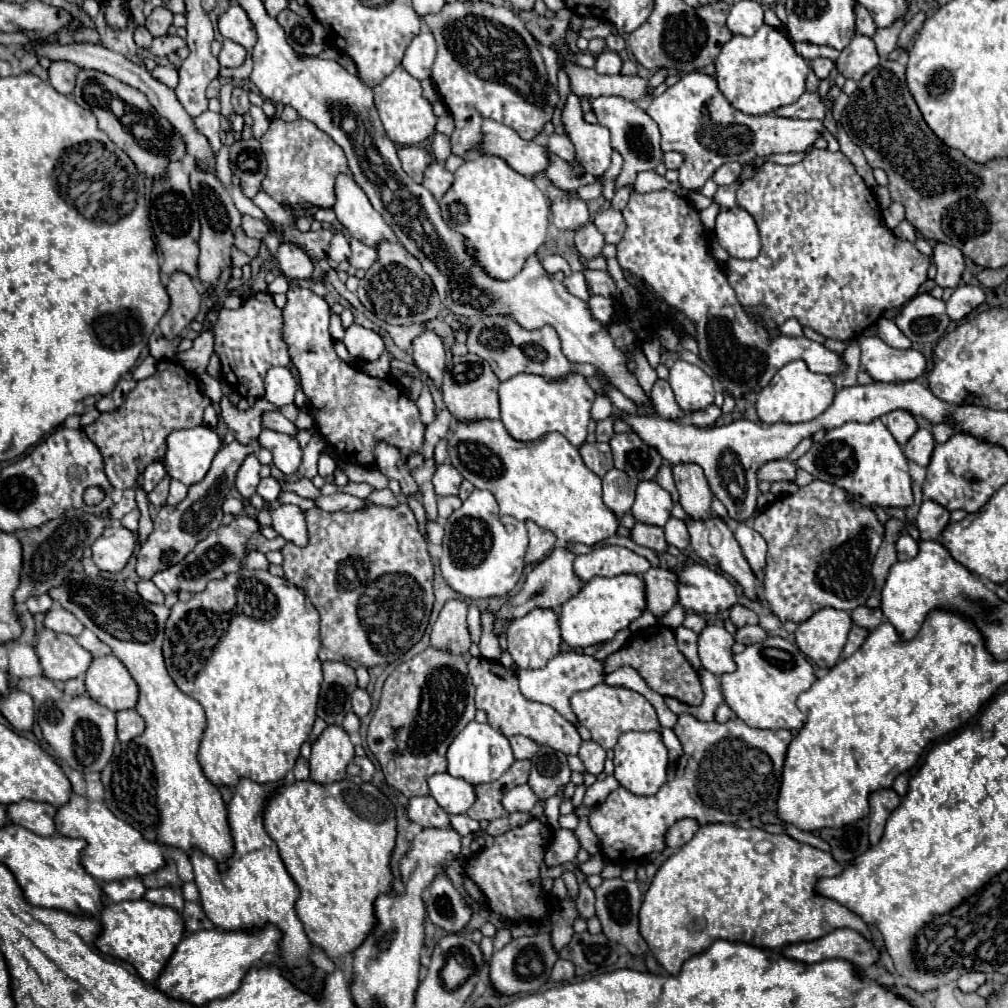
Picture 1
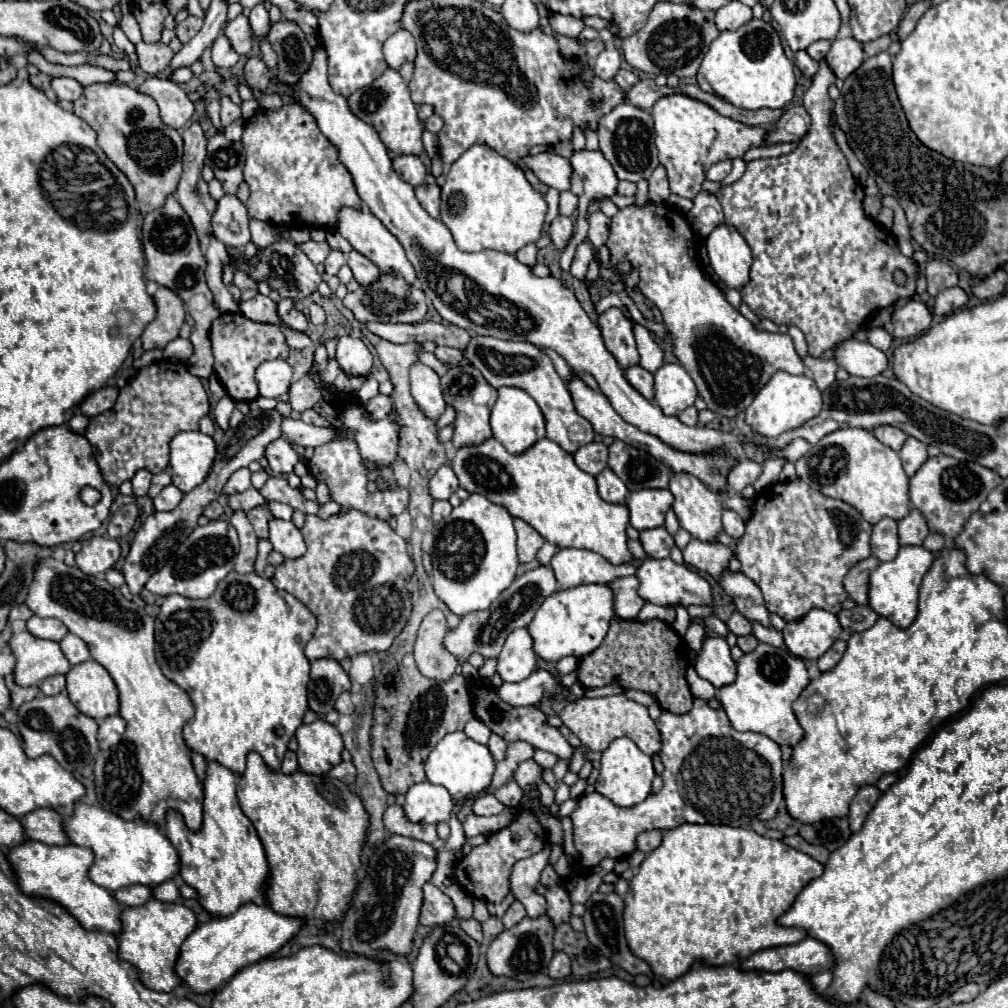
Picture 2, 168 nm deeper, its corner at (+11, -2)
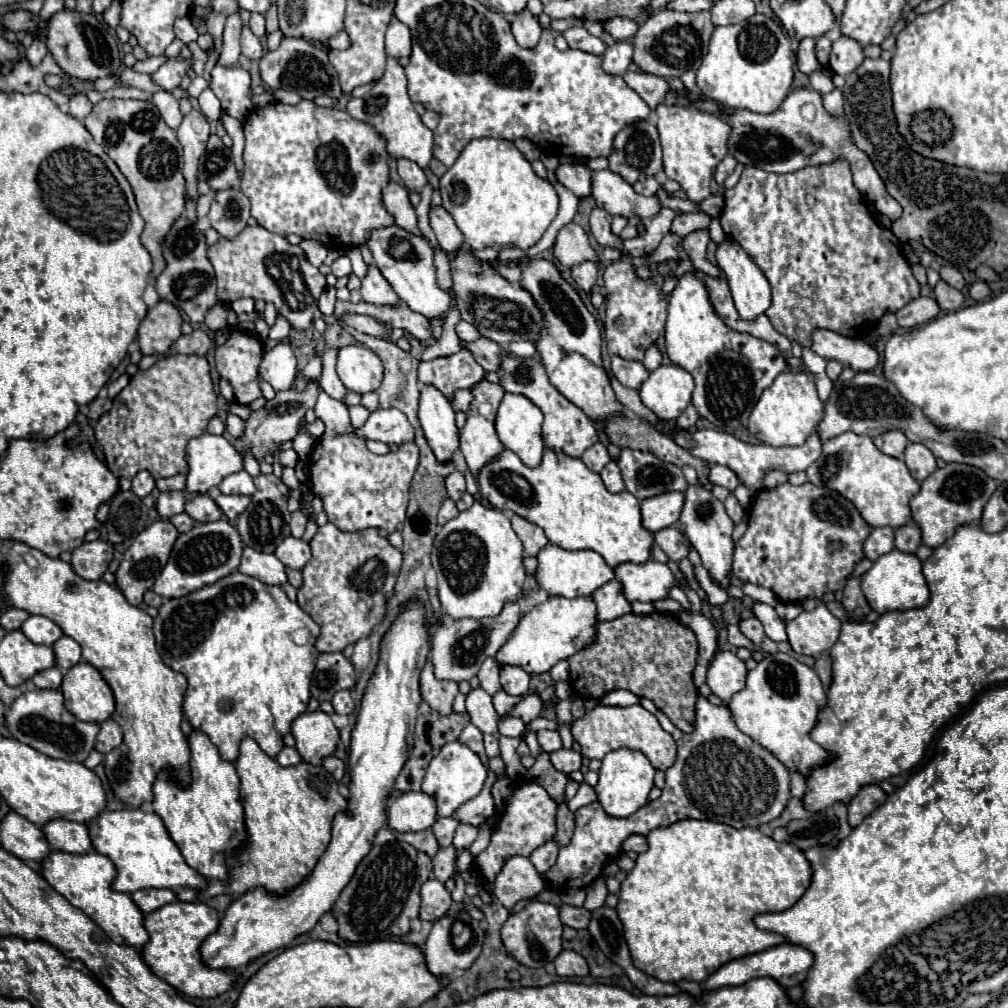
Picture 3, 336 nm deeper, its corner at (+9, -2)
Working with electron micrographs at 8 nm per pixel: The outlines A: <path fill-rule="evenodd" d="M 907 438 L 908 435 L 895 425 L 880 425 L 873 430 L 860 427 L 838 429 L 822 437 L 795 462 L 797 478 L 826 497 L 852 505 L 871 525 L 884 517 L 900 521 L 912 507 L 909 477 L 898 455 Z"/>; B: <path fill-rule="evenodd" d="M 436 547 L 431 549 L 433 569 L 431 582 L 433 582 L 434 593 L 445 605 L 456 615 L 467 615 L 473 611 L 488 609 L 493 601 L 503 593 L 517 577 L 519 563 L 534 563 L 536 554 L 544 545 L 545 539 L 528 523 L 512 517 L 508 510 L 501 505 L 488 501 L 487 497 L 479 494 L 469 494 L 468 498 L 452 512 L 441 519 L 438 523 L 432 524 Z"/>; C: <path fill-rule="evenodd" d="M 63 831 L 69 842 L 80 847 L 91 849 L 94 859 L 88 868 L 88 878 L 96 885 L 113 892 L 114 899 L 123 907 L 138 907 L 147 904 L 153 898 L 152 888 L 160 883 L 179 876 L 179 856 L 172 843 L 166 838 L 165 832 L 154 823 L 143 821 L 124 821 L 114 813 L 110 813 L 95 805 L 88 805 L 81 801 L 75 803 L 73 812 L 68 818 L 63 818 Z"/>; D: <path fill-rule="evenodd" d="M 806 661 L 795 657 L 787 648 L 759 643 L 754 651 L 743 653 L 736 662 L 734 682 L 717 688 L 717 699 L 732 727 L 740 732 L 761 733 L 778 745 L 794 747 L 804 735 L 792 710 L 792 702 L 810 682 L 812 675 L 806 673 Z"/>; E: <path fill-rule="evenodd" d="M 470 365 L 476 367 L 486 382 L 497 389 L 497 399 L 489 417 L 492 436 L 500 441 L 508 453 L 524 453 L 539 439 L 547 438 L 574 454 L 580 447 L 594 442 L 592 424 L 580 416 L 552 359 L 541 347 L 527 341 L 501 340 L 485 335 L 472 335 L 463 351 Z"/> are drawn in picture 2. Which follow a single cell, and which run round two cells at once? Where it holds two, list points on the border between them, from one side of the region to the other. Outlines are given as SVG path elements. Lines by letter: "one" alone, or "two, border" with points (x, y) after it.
A: two, border (872, 430), (871, 432), (881, 442), (897, 452)
B: two, border (514, 517), (512, 524), (516, 533), (516, 556), (519, 562)
C: two, border (151, 888), (146, 884), (138, 883), (129, 884), (126, 887), (120, 887), (112, 891)
D: one
E: two, border (497, 390), (504, 385), (522, 388), (538, 405), (544, 417), (546, 437)

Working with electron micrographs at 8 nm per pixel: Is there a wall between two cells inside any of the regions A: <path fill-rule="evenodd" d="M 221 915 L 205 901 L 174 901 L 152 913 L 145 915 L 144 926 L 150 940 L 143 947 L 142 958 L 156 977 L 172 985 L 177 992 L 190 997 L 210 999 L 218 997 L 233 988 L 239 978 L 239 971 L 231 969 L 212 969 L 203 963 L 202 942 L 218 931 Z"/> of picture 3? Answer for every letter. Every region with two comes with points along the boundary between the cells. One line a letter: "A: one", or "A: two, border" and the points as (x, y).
A: one

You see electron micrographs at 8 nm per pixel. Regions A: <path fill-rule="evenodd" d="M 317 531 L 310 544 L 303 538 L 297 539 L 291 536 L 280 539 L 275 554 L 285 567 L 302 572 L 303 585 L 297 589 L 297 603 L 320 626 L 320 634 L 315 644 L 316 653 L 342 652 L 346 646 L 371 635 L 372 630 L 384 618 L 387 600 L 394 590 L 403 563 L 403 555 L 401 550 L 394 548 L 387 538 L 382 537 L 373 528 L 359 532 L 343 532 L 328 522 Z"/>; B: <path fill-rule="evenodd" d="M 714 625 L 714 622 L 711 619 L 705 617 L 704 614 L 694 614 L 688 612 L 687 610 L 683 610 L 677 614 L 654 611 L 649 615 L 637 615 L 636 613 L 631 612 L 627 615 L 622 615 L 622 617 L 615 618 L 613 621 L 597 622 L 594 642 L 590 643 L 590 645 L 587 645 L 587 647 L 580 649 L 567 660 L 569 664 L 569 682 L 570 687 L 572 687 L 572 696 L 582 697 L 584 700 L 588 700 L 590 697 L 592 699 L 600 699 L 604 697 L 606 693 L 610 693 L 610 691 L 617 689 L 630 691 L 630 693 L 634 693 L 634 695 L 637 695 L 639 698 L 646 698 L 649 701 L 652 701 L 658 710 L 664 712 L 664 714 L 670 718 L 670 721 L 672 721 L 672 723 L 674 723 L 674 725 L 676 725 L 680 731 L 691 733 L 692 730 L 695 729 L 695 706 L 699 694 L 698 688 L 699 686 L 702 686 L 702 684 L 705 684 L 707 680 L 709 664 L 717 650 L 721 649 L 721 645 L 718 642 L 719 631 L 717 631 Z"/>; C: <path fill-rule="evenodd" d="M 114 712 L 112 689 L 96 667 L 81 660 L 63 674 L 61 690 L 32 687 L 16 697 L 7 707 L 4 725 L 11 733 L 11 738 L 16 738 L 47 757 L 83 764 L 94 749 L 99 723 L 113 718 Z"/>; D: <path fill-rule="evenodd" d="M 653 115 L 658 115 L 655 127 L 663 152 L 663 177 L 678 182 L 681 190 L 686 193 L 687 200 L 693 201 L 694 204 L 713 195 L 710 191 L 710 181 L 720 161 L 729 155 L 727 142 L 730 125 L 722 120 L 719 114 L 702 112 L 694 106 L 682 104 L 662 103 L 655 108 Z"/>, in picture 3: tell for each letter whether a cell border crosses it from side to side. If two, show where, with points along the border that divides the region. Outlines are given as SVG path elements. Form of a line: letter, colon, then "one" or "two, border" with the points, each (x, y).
A: two, border (309, 544), (311, 556), (301, 570)
B: two, border (677, 614), (697, 641), (697, 657), (692, 671), (697, 689)
C: two, border (61, 690), (63, 704), (75, 716), (81, 720), (98, 724)
D: one

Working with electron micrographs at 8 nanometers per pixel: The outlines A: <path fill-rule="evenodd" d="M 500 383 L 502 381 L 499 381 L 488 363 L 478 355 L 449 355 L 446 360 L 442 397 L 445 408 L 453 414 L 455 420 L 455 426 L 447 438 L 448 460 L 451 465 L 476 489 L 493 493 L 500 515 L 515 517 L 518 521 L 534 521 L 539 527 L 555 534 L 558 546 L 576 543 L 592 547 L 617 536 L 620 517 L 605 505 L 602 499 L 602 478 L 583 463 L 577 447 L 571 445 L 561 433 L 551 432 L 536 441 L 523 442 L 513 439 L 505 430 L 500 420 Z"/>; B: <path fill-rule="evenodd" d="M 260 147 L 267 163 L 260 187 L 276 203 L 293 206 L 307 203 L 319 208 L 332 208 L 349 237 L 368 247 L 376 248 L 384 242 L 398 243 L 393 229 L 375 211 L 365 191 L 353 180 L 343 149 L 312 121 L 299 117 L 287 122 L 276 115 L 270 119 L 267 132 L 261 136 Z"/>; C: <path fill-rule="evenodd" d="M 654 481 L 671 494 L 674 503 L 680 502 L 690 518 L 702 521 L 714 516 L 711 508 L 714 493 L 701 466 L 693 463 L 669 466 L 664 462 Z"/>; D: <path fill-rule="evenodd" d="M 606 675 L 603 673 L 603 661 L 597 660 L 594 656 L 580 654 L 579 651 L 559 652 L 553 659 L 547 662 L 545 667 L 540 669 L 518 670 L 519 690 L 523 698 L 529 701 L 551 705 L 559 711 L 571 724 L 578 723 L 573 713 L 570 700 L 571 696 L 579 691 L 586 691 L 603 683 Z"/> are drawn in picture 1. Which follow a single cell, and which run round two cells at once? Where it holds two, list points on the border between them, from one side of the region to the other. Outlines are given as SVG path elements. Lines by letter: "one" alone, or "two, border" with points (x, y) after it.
A: two, border (499, 420), (483, 419), (473, 422), (455, 422)
B: two, border (349, 174), (342, 173), (336, 178), (334, 182), (335, 202), (332, 208)
C: two, border (672, 466), (671, 474), (680, 501)
D: one

